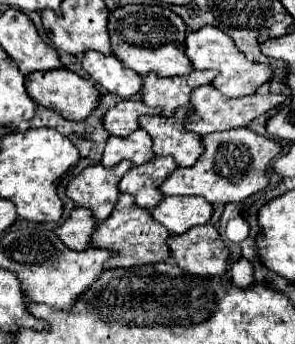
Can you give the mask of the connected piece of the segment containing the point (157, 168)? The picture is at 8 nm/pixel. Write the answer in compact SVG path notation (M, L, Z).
M155 157L151 163L145 163L141 167L133 167L119 183L121 193L131 193L135 197L135 203L147 211L159 205L163 199L163 193L159 191L161 183L177 169L173 157Z

